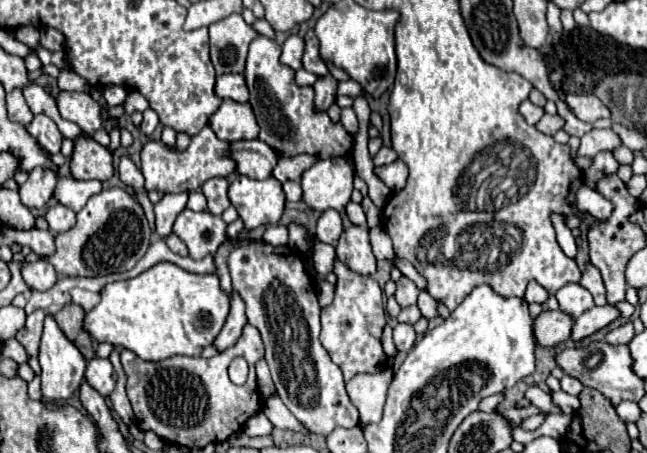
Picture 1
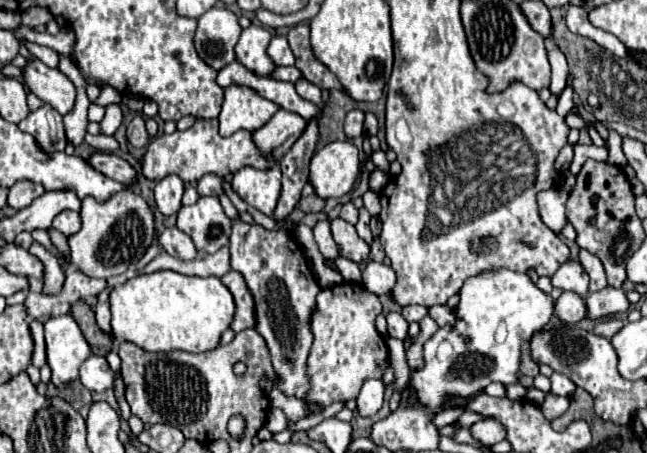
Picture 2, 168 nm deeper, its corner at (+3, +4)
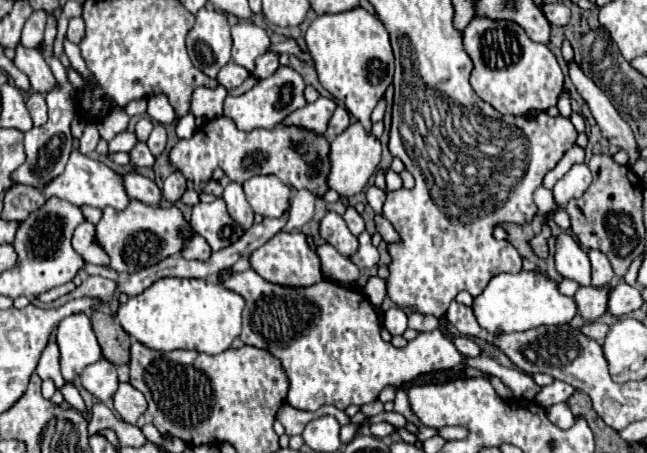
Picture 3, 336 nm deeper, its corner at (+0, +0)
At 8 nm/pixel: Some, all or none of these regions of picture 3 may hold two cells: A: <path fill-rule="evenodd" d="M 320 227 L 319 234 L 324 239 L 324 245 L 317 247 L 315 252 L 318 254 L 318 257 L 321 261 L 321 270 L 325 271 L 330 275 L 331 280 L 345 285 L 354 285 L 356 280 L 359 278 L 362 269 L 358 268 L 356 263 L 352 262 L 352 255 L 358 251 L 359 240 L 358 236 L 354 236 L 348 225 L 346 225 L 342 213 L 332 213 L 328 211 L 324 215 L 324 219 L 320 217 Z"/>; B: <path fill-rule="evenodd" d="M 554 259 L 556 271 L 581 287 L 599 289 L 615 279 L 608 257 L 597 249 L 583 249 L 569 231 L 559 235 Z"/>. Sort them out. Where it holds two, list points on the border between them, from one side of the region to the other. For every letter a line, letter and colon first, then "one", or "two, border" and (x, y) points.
A: two, border (325, 243), (331, 244), (344, 256), (350, 258)
B: two, border (587, 250), (590, 268), (591, 285)

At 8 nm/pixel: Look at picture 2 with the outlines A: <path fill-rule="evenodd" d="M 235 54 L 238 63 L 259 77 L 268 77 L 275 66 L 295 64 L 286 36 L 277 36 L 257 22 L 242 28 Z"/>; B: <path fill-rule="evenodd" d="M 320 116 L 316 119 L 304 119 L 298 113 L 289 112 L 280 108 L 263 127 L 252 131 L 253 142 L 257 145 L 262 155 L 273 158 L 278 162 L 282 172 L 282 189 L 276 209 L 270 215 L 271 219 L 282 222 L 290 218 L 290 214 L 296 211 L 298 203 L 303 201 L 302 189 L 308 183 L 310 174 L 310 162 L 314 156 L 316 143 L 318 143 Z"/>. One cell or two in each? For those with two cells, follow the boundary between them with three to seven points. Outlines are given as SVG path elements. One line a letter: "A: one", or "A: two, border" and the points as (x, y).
A: two, border (274, 34), (266, 47), (266, 54), (275, 65)
B: two, border (309, 120), (301, 134), (278, 162)

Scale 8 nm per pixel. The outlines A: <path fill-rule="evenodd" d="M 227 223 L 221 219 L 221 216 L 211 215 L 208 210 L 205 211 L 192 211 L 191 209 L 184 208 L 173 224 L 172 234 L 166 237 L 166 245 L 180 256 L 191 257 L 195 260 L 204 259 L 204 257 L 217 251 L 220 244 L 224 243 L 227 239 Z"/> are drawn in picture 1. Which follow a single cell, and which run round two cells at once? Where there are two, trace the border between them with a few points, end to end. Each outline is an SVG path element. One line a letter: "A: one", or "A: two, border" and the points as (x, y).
A: two, border (173, 231), (184, 243), (189, 254)

